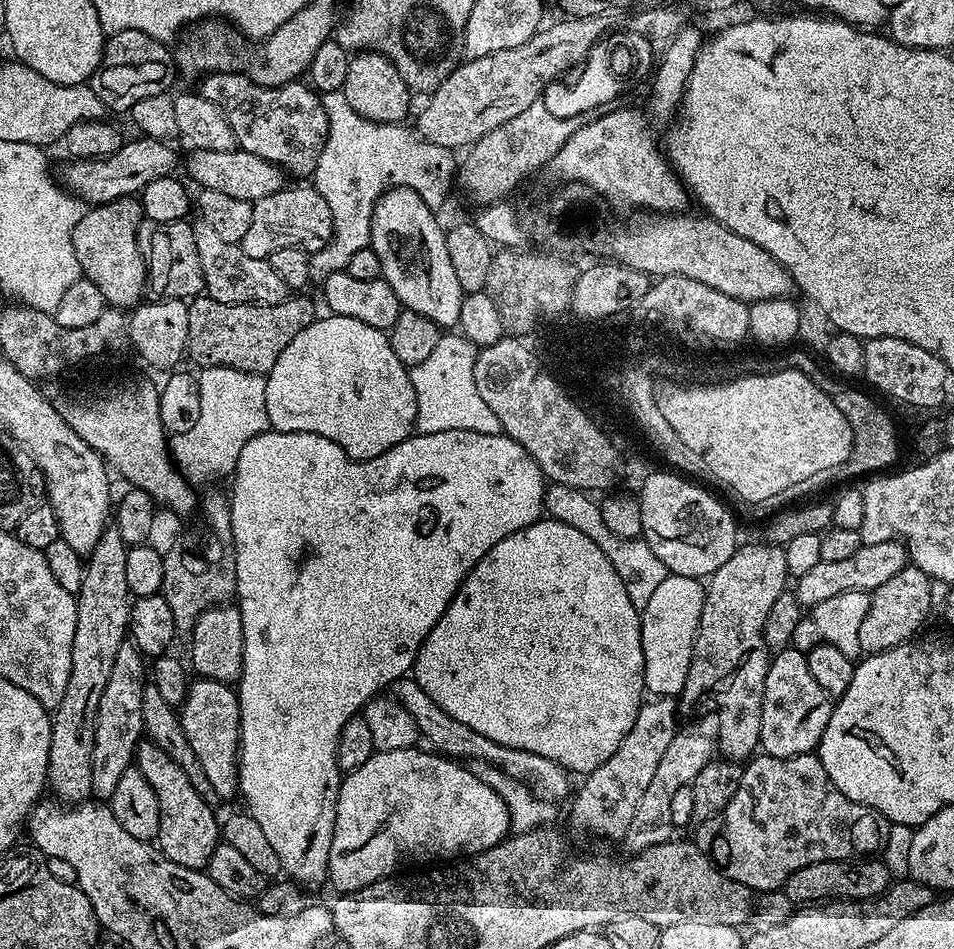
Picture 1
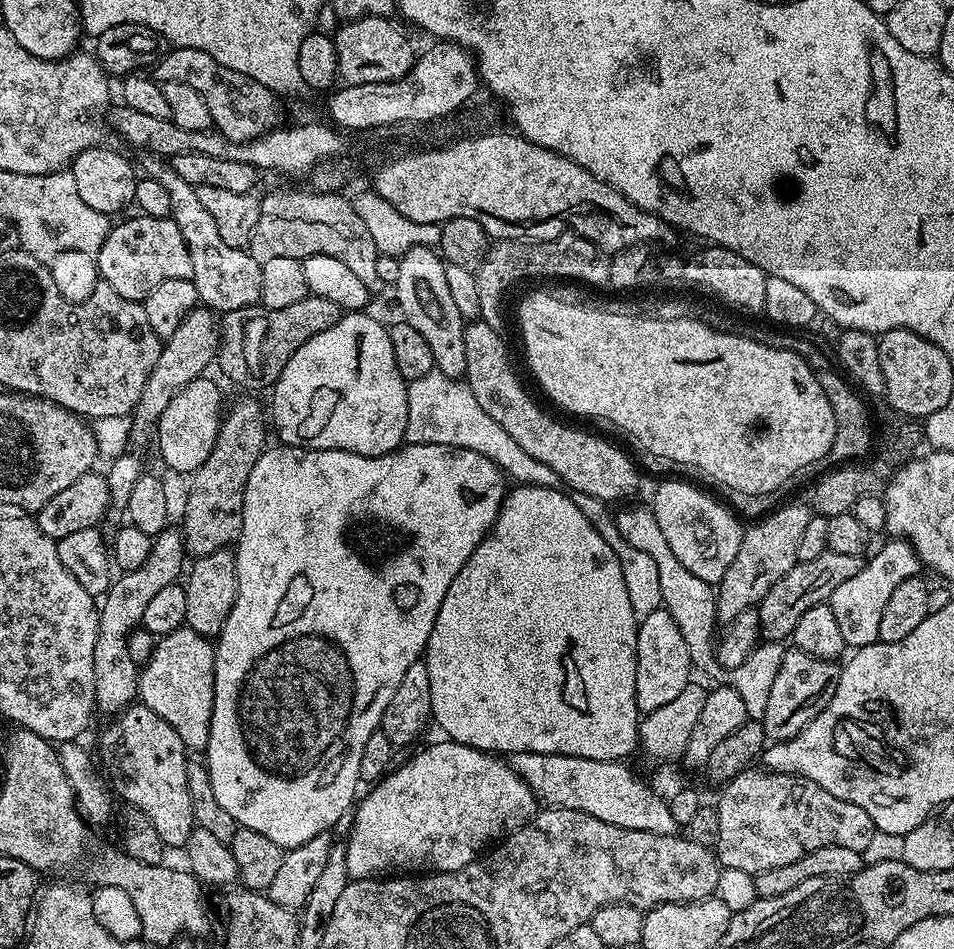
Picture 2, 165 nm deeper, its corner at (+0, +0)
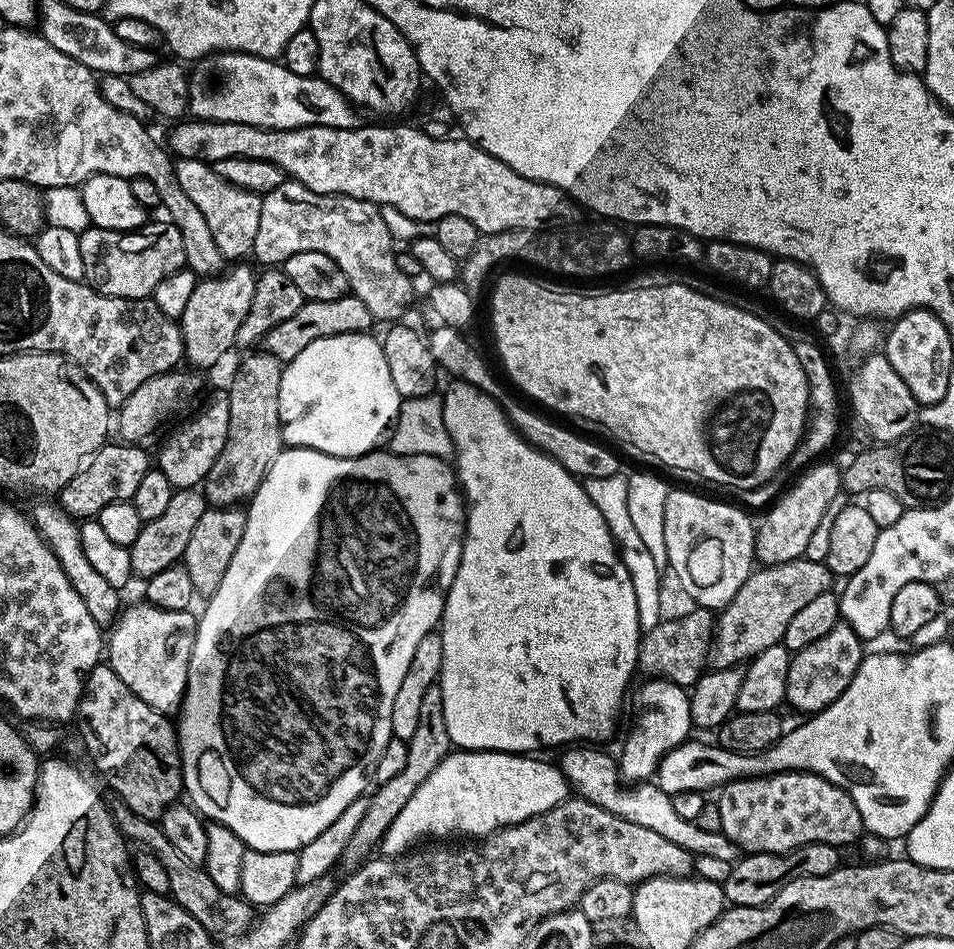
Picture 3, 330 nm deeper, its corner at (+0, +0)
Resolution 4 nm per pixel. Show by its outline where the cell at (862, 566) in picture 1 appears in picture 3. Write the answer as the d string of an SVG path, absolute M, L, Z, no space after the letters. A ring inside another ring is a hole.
M803 558L778 565L760 566L742 582L738 594L719 613L712 637L710 664L713 669L734 668L753 656L762 654L770 646L781 643L786 626L802 606L808 605L818 594L833 587L834 577L824 562L810 562Z

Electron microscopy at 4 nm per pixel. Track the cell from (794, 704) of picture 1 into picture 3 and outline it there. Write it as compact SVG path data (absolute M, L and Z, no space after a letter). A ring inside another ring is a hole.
M843 622L834 626L830 634L818 638L818 642L812 643L811 646L799 649L793 655L790 662L790 670L786 676L786 694L784 699L787 707L797 708L800 714L811 714L820 712L830 702L834 702L850 686L850 678L858 670L858 666L863 662L866 655L865 645L850 630L850 626Z

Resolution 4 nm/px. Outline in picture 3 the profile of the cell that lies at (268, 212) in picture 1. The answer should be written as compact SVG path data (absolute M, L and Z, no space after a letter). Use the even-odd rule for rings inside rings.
M288 178L282 186L278 186L278 190L263 193L262 218L258 221L258 234L254 237L252 256L260 259L264 266L280 266L286 258L290 258L290 254L302 254L306 250L326 254L334 258L338 266L342 266L349 285L354 286L355 296L362 298L366 310L370 310L373 321L399 321L403 317L400 315L411 306L414 281L406 278L402 270L398 270L396 261L398 248L382 220L380 208L365 200L355 200L349 196L314 194L314 190Z

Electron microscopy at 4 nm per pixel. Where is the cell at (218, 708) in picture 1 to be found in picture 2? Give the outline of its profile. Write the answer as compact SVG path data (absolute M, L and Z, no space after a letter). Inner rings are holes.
M187 626L159 637L150 658L140 668L139 703L174 726L185 749L203 753L210 742L210 716L214 714L213 641Z

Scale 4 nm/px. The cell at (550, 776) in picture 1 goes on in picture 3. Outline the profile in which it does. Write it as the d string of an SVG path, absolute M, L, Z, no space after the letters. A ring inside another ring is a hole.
M568 746L559 753L561 756L560 760L558 759L558 767L568 780L569 789L579 799L594 802L602 806L602 810L610 810L610 814L626 818L626 822L638 822L638 826L646 826L646 830L654 830L654 834L662 834L662 838L674 842L674 846L682 846L687 852L692 853L693 857L709 856L712 860L721 860L724 866L740 859L740 845L730 842L730 838L724 832L702 830L702 826L698 826L696 821L681 818L674 811L671 796L654 782L636 782L631 786L625 786L617 761L613 757L611 760L606 753L599 752L596 748L599 747Z

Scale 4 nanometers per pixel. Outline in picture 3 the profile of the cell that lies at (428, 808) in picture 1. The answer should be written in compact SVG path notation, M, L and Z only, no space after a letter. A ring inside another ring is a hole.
M453 750L447 758L434 766L434 772L410 794L410 800L398 814L378 845L384 856L402 856L413 846L419 845L427 836L432 838L452 838L448 836L464 836L460 838L483 838L500 828L509 828L512 824L521 824L535 816L546 814L563 800L569 799L570 789L560 768L555 764L547 764L544 760L536 760L535 755L518 752L465 752Z

